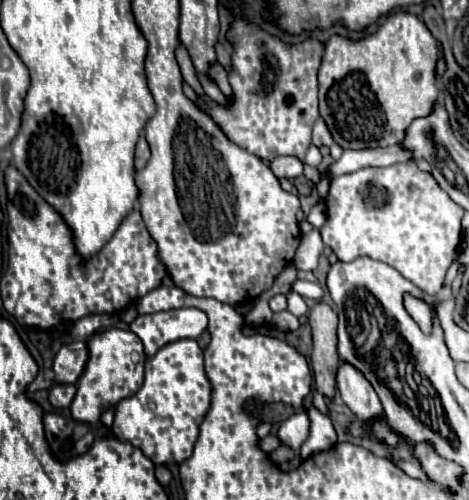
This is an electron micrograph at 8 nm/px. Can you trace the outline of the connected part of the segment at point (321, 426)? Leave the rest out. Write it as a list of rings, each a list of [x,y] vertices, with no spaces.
[[[313,406],[307,410],[307,414],[311,418],[311,432],[309,432],[309,438],[303,442],[303,446],[299,450],[303,460],[309,458],[311,454],[329,450],[337,442],[335,428],[333,428],[331,420],[325,414],[319,414],[319,410],[315,410]]]

